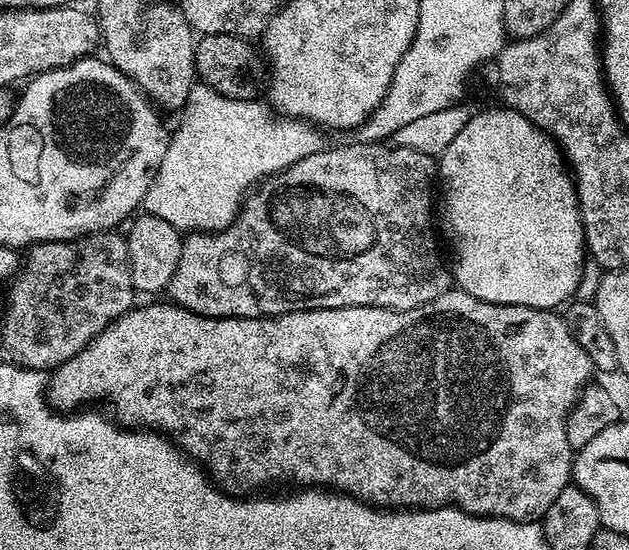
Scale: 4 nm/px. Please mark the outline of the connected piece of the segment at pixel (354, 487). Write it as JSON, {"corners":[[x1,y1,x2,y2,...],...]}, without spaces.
{"corners":[[454,286,450,291,440,294,432,302,422,304,419,308,405,308,398,312,395,308,369,308,368,306,352,306,351,308,317,308,311,312,285,312,279,316,261,316,260,318,236,318,235,316,198,316,195,312,189,312,187,308,180,308,173,302,166,304,142,304,130,309,120,318,116,318,103,330,100,335,88,342,80,354,68,358,59,368,49,373,45,397,50,402,50,407,63,413,69,414,83,406,90,406,93,400,107,400,114,404,112,416,122,427,131,430,149,430,160,432,167,440,178,445,195,464,199,465,203,472,210,477,211,481,224,492,239,498,249,497,251,494,261,493,269,484,294,484,290,486,321,486,326,490,341,492,347,496,354,496,357,500,363,500,366,504,373,504,375,508,387,510,417,510,419,508,463,508,474,516,499,516,505,520,515,520,517,524,529,524,541,521,545,516,548,506,556,502,560,490,564,490,572,480,572,450,568,446,568,430,566,419,574,409,574,403,582,395,582,389,591,383,596,370,584,354,584,349,572,338,572,330,568,330,565,319,557,311,549,308,529,308,528,306,516,306,515,304,493,304,484,302,480,298,472,298,472,294,463,292,461,288]]}

